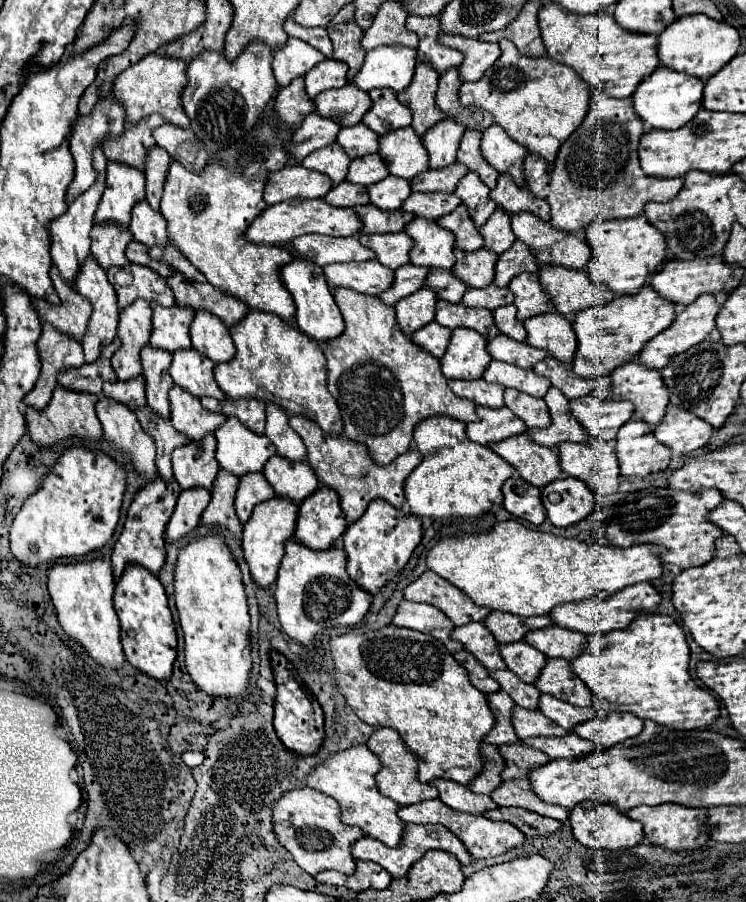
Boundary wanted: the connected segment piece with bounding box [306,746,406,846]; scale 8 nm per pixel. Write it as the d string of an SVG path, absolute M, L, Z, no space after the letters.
M354 746L330 756L324 764L314 768L314 772L306 780L310 788L316 788L332 796L340 804L342 808L340 820L344 824L358 826L364 830L366 836L382 840L388 846L398 846L402 842L406 824L396 814L400 806L378 792L378 786L376 786L378 772L380 772L380 758L368 746Z

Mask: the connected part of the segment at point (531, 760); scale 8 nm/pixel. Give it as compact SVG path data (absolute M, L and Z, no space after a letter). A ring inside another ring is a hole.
M512 744L512 746L500 746L500 752L506 760L506 768L502 772L502 780L518 780L528 778L528 772L532 768L544 766L550 762L550 758L534 748L528 748L526 744Z

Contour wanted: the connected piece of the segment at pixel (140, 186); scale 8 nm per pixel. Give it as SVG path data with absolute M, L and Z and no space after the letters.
M108 164L106 190L94 214L94 224L114 222L122 230L130 224L130 212L134 204L144 200L144 174L124 164Z

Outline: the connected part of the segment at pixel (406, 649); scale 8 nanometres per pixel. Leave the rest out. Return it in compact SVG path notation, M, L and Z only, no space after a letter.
M390 624L366 634L346 634L330 638L330 650L336 664L336 684L346 702L366 724L398 730L406 746L418 758L418 778L422 782L446 778L468 786L482 772L484 762L480 744L484 736L494 728L496 718L490 710L486 694L478 692L470 684L466 670L454 660L454 656L444 648L442 642L424 632Z

